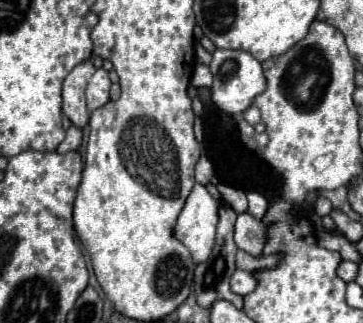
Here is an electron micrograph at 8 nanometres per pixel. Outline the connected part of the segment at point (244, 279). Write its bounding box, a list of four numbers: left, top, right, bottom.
[230,270,256,296]

